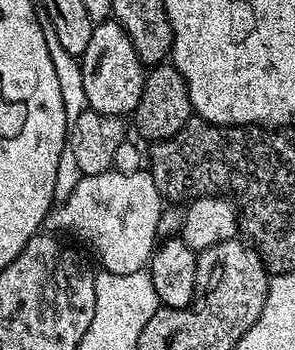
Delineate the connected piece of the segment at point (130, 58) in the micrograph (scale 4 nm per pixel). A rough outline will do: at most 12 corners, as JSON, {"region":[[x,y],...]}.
{"region":[[113,19],[80,60],[88,109],[133,114],[147,70]]}

